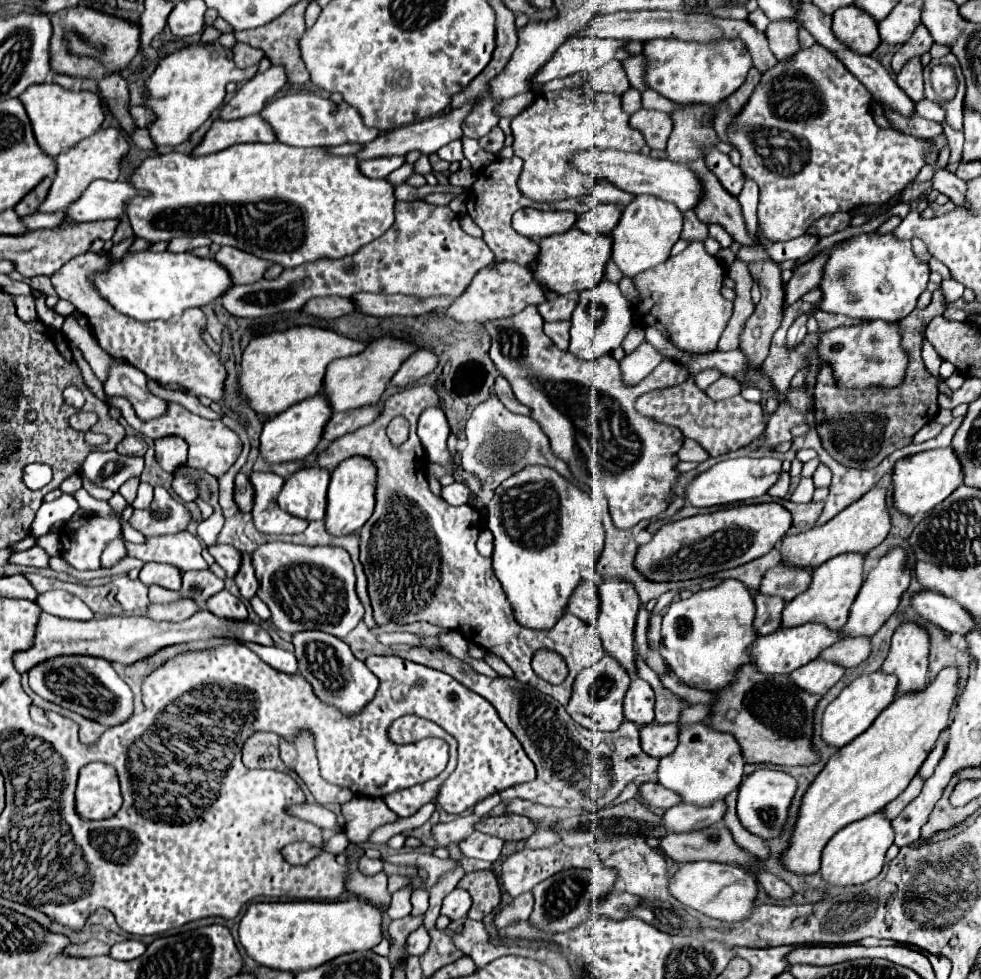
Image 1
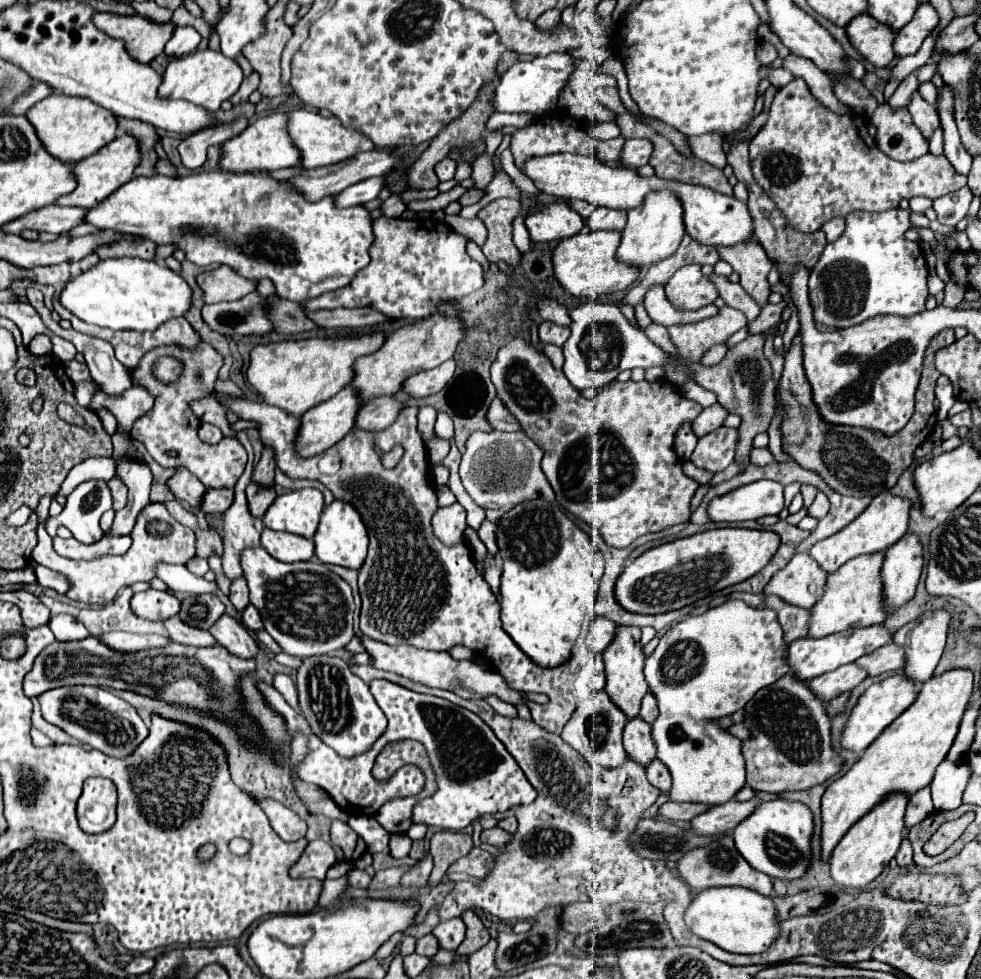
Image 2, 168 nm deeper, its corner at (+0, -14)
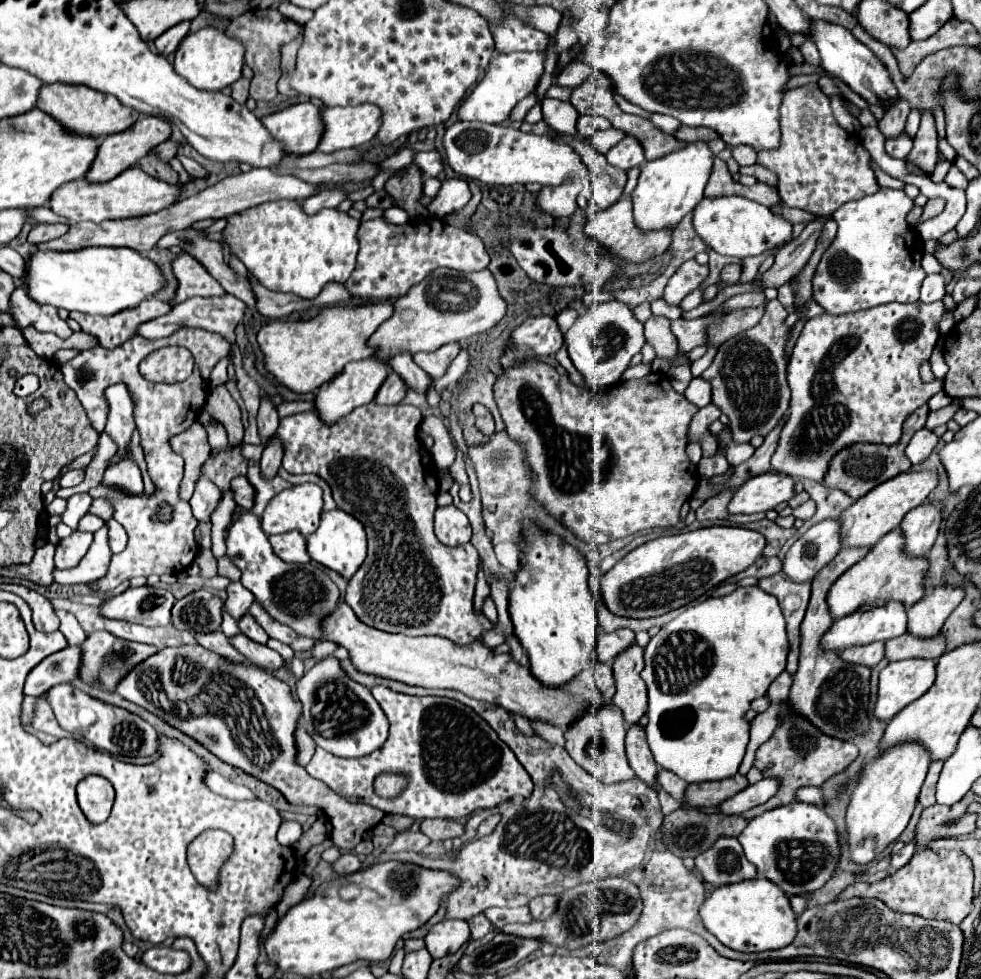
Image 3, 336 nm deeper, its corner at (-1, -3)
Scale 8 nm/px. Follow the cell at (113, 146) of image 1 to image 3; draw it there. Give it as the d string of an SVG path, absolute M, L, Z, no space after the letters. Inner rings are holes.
M140 115L140 119L126 131L122 133L114 133L102 139L100 147L98 147L98 155L90 167L90 171L86 173L88 181L94 183L104 183L114 179L116 175L120 175L124 169L130 169L134 165L138 165L138 161L156 145L160 145L162 141L168 141L172 135L172 125L162 119L162 117L152 117L152 115Z

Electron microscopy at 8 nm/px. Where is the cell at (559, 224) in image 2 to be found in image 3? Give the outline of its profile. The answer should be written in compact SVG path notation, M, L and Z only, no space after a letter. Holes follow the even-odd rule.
M570 179L568 183L556 187L542 187L538 195L538 207L554 217L568 217L576 211L576 197L580 193L580 179Z

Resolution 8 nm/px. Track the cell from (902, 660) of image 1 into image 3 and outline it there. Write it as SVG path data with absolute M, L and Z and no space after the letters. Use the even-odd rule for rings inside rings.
M952 585L934 587L908 609L908 633L916 637L936 637L948 615L964 599L964 589Z

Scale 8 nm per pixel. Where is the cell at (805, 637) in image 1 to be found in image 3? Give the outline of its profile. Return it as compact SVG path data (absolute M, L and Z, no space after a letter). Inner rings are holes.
M880 601L874 605L864 605L860 607L856 613L846 615L842 619L836 619L834 625L830 627L830 631L822 637L822 647L828 651L842 651L850 645L866 645L872 641L888 641L894 637L900 637L906 633L906 607L902 603L896 601Z

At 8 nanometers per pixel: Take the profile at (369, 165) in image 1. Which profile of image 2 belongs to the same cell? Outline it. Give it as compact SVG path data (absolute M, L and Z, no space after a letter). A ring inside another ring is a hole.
M367 178L363 182L357 182L355 186L349 186L347 190L339 192L335 196L335 204L337 206L355 206L355 204L365 204L373 198L379 196L381 188L385 186L385 178Z

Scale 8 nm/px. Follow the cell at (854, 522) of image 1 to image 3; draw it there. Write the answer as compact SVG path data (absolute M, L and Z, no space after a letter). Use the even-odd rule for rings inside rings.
M906 471L902 475L888 479L888 483L880 483L880 487L874 487L868 495L860 497L860 501L852 503L842 513L842 517L840 517L842 541L846 541L846 537L848 537L848 547L876 545L886 533L890 533L892 529L896 529L902 523L904 515L910 509L922 505L936 485L938 485L938 473L934 473L934 471Z

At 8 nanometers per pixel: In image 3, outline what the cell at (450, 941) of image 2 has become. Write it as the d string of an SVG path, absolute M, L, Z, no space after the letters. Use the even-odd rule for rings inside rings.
M444 919L434 925L426 935L426 949L434 959L440 959L448 953L456 953L470 939L470 929L466 921Z

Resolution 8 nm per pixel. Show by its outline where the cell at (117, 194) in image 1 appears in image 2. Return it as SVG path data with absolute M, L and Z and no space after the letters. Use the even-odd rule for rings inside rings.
M43 206L41 210L35 210L15 222L9 222L3 226L5 232L9 234L21 234L25 228L33 228L39 232L53 232L53 234L67 234L75 226L85 222L89 210L85 208L63 208L63 206Z

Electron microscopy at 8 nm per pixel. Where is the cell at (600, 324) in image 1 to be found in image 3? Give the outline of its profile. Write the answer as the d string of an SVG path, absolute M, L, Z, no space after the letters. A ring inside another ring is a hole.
M608 301L602 305L592 305L566 333L568 355L584 377L584 387L610 387L622 379L622 373L628 369L630 359L642 351L644 327L636 321L634 313L618 301Z

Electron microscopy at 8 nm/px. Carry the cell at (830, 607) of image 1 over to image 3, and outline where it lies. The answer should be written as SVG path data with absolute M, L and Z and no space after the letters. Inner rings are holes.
M902 529L890 531L872 551L854 567L850 567L830 589L828 593L828 605L834 619L840 619L864 605L870 605L878 599L894 599L904 603L906 607L912 607L920 597L926 593L926 571L930 563L928 557L916 557L906 553L904 549L904 537Z

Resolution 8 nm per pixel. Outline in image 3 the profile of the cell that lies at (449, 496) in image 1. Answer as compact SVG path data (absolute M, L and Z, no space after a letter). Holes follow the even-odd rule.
M454 505L436 509L434 533L440 539L440 543L448 545L448 547L468 543L472 537L472 529L470 529L466 515L460 509L456 509Z

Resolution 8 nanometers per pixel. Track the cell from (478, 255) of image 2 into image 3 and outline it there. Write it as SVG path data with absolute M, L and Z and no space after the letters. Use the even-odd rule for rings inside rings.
M436 269L416 283L408 295L396 299L394 307L394 315L368 341L376 347L376 357L382 361L388 361L400 351L408 351L412 355L416 351L436 351L446 343L462 341L492 329L506 315L506 303L500 297L496 281L488 269L470 273Z

